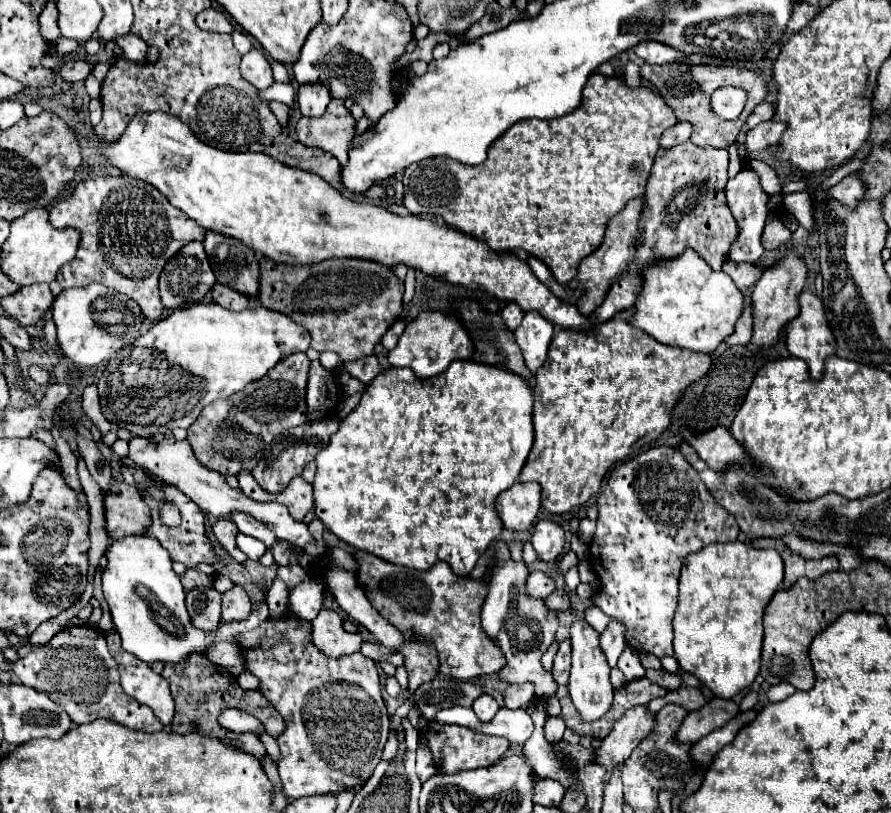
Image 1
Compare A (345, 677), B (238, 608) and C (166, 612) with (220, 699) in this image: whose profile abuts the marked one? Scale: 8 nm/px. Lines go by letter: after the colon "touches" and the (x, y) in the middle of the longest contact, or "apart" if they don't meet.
A: touches (271, 705)
B: apart
C: touches (186, 658)

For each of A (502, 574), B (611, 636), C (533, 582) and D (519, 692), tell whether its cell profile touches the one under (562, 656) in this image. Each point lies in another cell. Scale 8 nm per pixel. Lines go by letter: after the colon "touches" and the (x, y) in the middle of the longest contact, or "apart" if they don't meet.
A: touches (554, 679)
B: apart
C: apart
D: apart

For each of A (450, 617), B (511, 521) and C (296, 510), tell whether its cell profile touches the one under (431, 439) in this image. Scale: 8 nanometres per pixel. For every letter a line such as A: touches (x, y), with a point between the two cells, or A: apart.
A: touches (411, 567)
B: touches (495, 505)
C: touches (313, 496)

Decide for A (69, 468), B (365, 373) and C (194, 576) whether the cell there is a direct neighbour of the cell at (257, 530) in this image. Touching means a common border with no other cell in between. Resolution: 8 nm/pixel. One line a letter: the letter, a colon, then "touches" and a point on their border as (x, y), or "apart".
A: apart
B: apart
C: apart

